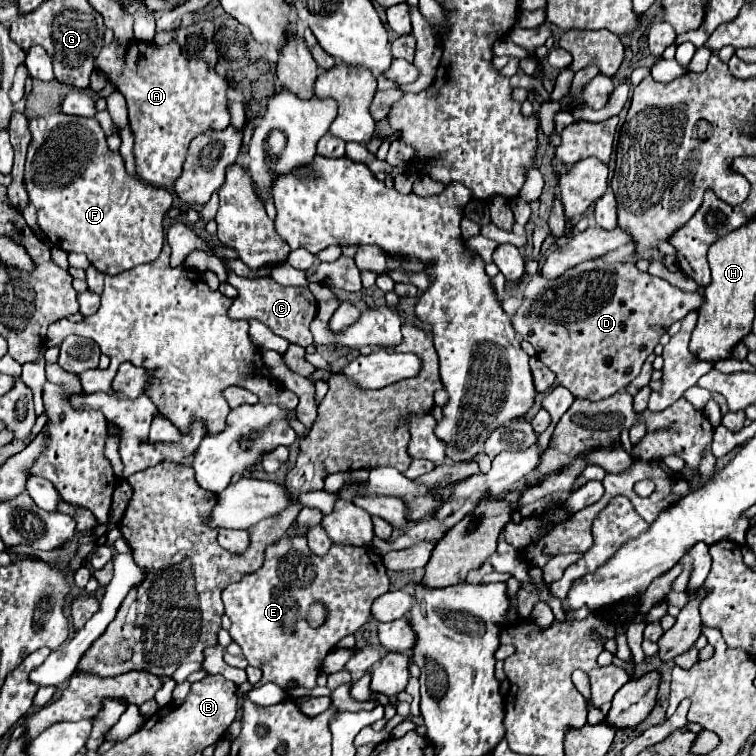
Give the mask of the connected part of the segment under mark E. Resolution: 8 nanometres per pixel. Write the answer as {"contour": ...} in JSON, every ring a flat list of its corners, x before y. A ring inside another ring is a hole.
{"contour":[[285,536,277,546,269,546,269,550,265,550,265,566,261,566,261,570,223,590,225,614,233,622,229,634,243,648,249,666,257,666,263,672,263,678,255,684,255,688,261,688,267,682,273,682,283,690,287,690,291,682,295,682,295,686,299,688,315,688,325,656,337,646,343,636,353,634,373,618,371,604,375,602,375,598,389,592,389,586,391,582,387,576,387,568,373,548,333,544,329,554,321,558,309,550,305,538],[315,602,323,604,327,614,325,622,317,628,309,626,307,622,307,610]]}

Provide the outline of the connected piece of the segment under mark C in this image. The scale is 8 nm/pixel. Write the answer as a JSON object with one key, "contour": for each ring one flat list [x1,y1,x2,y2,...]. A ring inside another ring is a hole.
{"contour":[[227,270,227,282,237,288,237,296,229,308,231,318,245,318,245,320,259,320,269,326,277,336,307,348,313,344,313,336,309,332,311,320,317,316,317,300,309,288,301,286,281,286,273,278,241,278,233,270]]}

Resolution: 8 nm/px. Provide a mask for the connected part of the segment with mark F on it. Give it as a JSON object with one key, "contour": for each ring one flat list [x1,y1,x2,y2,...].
{"contour":[[55,112,33,118,29,122,29,128,33,140,27,152,25,186,29,202,37,208,39,228,43,230,43,234,65,252,85,254,99,272,111,276,157,258,163,248,163,218,173,202,171,192,127,174,123,156,109,150,105,132,95,118]]}

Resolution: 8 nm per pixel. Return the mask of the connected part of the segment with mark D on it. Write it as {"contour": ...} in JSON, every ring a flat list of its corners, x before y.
{"contour":[[597,258,547,282,533,302,523,300,513,316,513,328,521,340,533,344,539,360,555,372,561,386,577,398,603,400,625,390,669,326,703,302,701,292,685,292,663,278,641,272,631,262,609,264]]}

